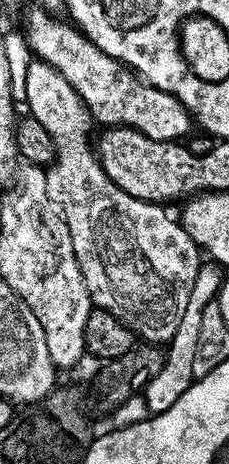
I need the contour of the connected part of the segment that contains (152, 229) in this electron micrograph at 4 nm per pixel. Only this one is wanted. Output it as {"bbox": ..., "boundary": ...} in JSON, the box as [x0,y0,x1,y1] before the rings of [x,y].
{"bbox":[25,60,203,344],"boundary":[[[33,60],[26,68],[25,102],[29,105],[28,113],[47,128],[51,140],[55,140],[57,145],[57,156],[45,171],[47,192],[57,203],[71,232],[75,260],[79,264],[79,272],[83,272],[83,284],[87,284],[90,303],[98,310],[106,310],[116,318],[122,318],[142,343],[168,344],[175,336],[175,328],[179,328],[179,320],[183,320],[183,312],[187,312],[187,300],[203,264],[202,251],[193,243],[193,238],[182,228],[180,221],[165,211],[168,209],[164,205],[127,196],[123,188],[109,179],[101,167],[100,158],[94,153],[91,138],[89,142],[89,129],[95,126],[95,122],[88,106],[79,92],[63,80],[58,70],[51,68],[51,64]]]}

